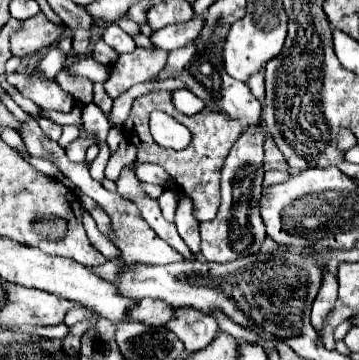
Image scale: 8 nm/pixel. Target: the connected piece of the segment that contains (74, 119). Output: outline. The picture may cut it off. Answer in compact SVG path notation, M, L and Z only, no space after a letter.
M77 103L77 105L71 109L71 113L67 113L67 115L57 113L57 111L41 111L39 117L47 117L47 119L59 123L59 125L79 125L79 133L81 133L81 137L83 137L83 127L81 127L81 105L79 105L79 103Z

